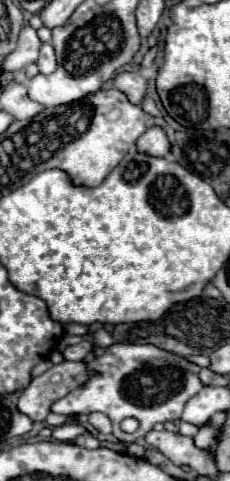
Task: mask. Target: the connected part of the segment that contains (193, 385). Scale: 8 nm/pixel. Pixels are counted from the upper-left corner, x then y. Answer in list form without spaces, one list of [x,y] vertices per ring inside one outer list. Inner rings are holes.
[[[114,343],[88,367],[94,371],[88,383],[70,391],[66,397],[54,401],[50,411],[86,415],[100,411],[110,417],[114,425],[112,435],[122,443],[134,443],[136,439],[144,437],[156,423],[180,419],[186,401],[202,389],[202,383],[198,379],[198,365],[188,363],[184,357],[166,353],[154,345]],[[126,417],[134,417],[140,423],[136,433],[124,433],[120,429],[120,423]]]

